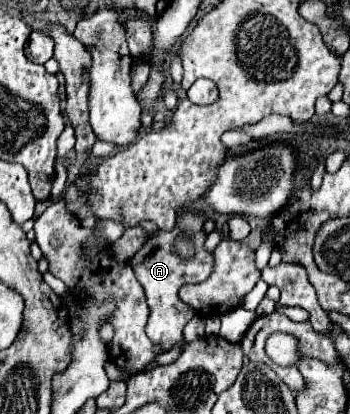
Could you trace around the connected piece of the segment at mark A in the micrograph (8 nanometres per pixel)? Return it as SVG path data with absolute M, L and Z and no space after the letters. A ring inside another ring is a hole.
M181 207L177 211L177 223L175 223L175 227L171 231L159 229L155 235L149 235L147 241L145 241L145 245L131 259L131 267L133 267L139 283L145 289L147 303L149 303L149 309L151 309L151 317L149 317L149 323L147 323L145 331L153 339L153 343L159 343L165 351L171 349L175 343L183 341L183 327L195 315L195 311L179 299L177 291L185 283L204 282L213 273L213 255L205 249L205 239L207 239L207 233L203 229L205 219L207 217L205 217L203 211ZM181 233L191 235L193 243L195 243L195 249L197 249L195 257L189 259L189 261L181 261L173 253L173 243L175 243L175 239Z

